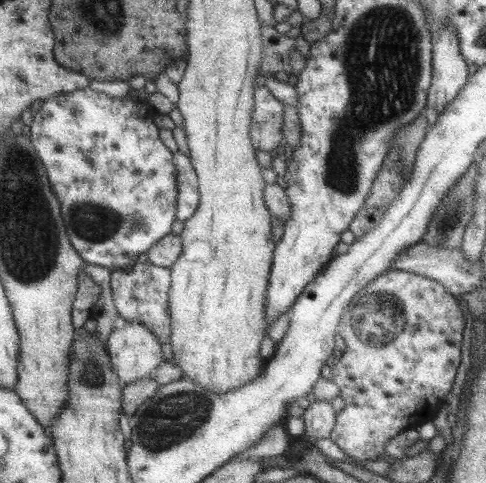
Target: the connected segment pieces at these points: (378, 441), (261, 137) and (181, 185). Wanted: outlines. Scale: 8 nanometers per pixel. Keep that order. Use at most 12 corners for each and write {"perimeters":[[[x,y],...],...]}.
{"perimeters":[[[390,269],[339,322],[332,439],[363,467],[433,420],[465,315]],[[265,86],[254,89],[252,144],[275,154],[284,105]],[[173,153],[176,220],[199,205],[198,177],[190,157]]]}

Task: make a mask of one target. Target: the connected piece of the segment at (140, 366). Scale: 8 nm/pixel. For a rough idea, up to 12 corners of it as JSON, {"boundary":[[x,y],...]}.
{"boundary":[[120,321],[105,348],[123,386],[166,361],[139,322]]}

